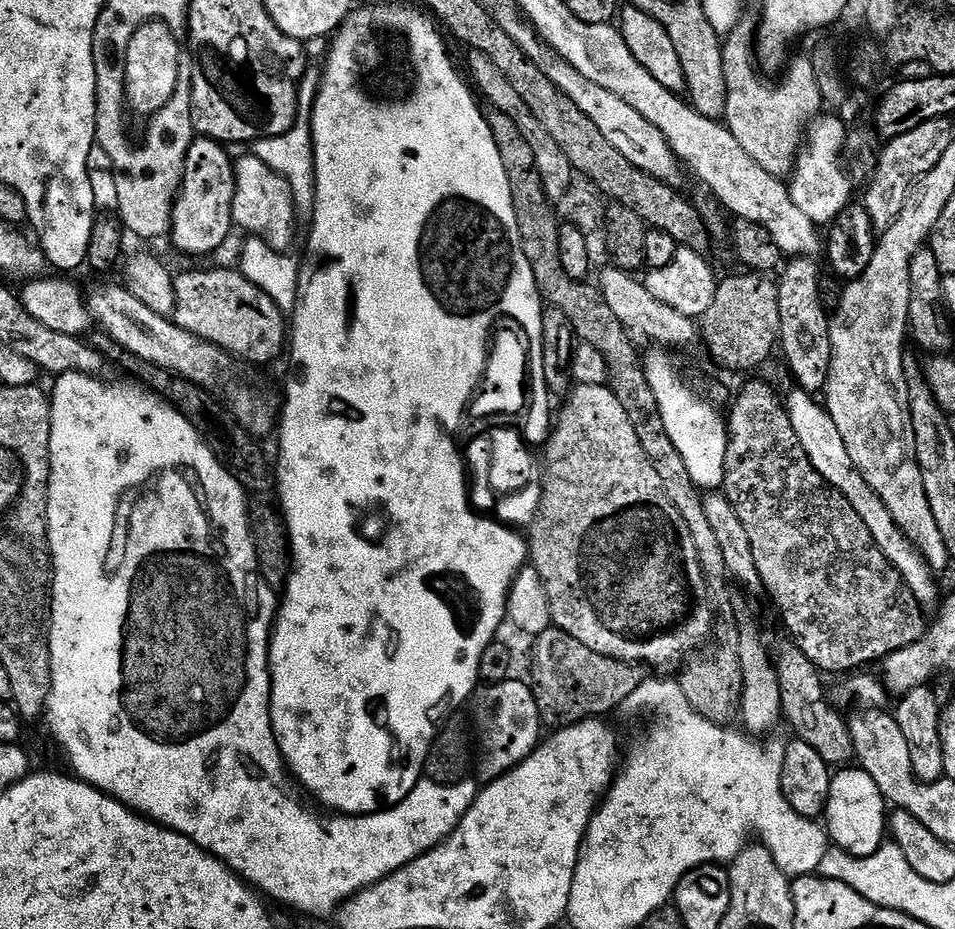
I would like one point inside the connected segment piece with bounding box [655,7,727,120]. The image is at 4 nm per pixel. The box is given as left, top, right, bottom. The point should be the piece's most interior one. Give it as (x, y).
(699, 47)

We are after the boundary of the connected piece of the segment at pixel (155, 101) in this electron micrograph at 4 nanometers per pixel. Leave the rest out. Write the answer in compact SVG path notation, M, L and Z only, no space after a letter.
M152 20L139 28L130 41L128 53L124 55L122 79L126 104L140 116L155 117L170 102L176 89L181 87L180 44L175 40L173 29L166 22Z

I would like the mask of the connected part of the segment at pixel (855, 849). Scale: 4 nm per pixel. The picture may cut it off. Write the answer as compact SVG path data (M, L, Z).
M842 768L831 777L824 826L833 845L852 857L869 857L879 850L888 830L888 806L864 770Z

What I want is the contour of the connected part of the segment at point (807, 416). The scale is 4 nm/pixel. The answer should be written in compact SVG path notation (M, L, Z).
M792 386L788 392L788 400L786 399L790 426L794 430L794 434L798 434L798 442L802 442L802 450L806 450L814 470L818 470L818 474L822 474L824 481L848 499L850 506L860 515L860 521L863 524L872 524L872 528L876 528L876 532L880 532L880 528L888 528L888 520L892 517L889 507L865 482L864 476L861 475L856 463L852 460L852 455L846 450L839 430L834 426L834 421L825 405L820 402L816 404L816 400L817 397L813 393L806 392L799 386Z

